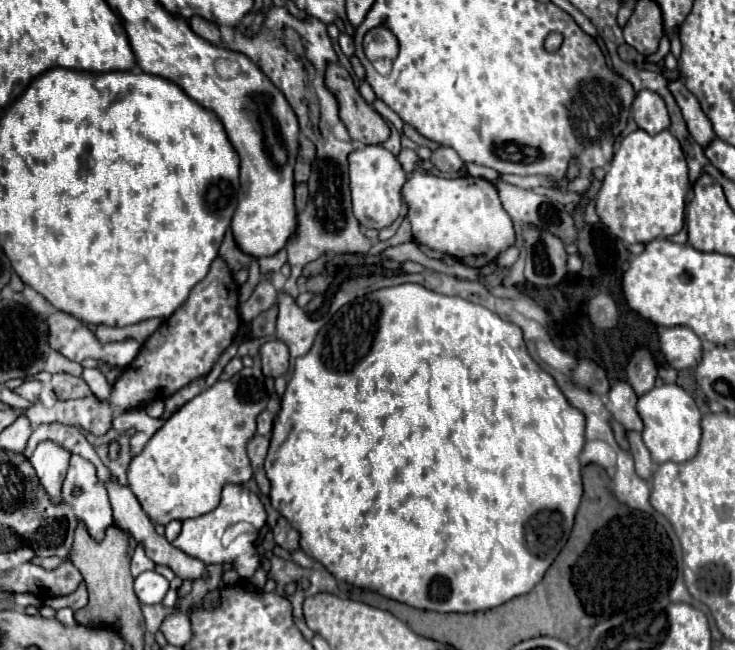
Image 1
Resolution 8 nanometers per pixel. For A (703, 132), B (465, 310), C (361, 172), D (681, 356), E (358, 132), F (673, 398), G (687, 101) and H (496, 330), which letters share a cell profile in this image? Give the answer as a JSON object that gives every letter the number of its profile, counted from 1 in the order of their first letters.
{"A":1,"B":2,"C":3,"D":4,"E":5,"F":6,"G":1,"H":2}

